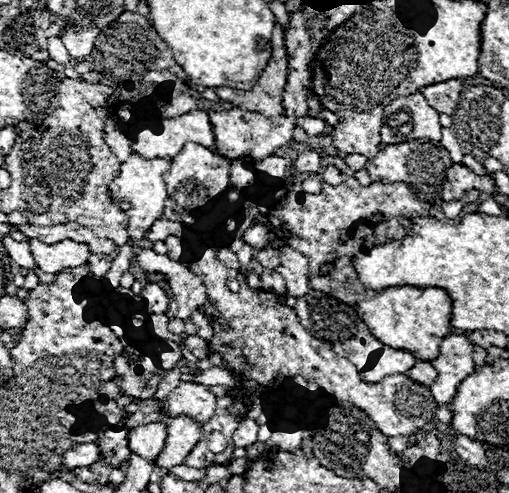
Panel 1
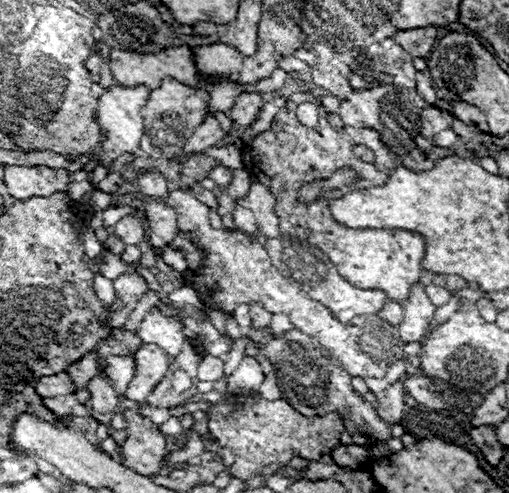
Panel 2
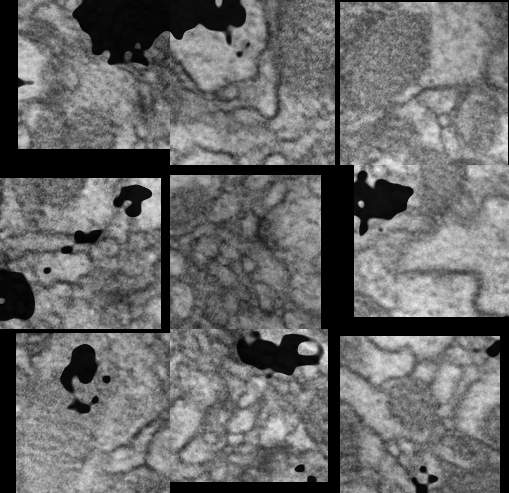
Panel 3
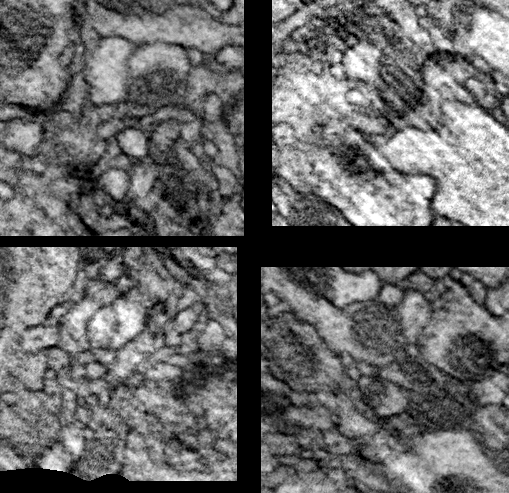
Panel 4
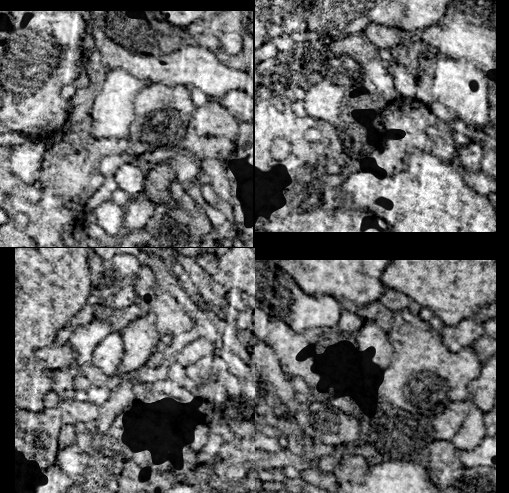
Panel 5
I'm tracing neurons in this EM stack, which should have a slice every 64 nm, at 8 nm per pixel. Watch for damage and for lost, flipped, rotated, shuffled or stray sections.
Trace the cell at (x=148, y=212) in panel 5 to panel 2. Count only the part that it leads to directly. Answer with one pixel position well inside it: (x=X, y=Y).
(x=163, y=222)

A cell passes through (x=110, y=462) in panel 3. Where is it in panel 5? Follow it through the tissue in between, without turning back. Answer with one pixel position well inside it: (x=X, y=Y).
(x=57, y=357)

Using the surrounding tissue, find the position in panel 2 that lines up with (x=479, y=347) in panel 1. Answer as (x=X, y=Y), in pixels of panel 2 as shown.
(x=446, y=291)

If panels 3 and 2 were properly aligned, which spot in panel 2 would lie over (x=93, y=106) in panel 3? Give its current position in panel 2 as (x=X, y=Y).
(x=49, y=49)

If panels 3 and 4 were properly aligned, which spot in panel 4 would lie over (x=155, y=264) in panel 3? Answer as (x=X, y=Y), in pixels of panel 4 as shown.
(x=107, y=139)

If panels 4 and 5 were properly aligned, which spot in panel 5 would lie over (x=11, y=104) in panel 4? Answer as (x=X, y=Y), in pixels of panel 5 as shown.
(x=12, y=130)

